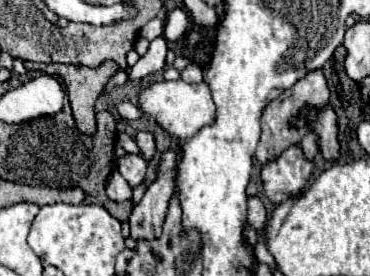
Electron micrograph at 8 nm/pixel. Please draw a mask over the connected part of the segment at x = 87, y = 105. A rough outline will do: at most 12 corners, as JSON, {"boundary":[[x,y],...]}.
{"boundary":[[26,61],[26,69],[60,75],[72,115],[86,135],[96,131],[94,103],[118,71],[114,61],[94,69]]}

